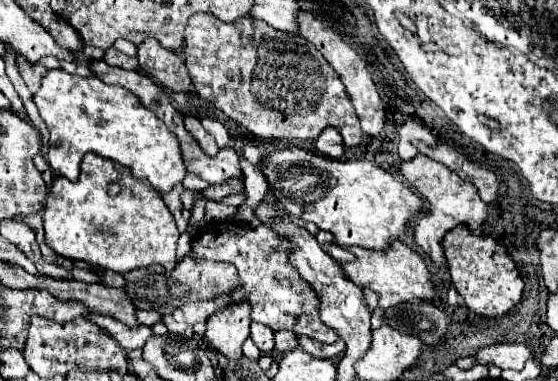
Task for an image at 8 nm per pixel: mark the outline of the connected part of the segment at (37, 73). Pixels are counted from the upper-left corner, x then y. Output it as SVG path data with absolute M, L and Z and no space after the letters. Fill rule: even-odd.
M16 53L16 63L18 63L18 71L20 71L22 79L26 81L28 89L30 89L32 93L38 91L40 81L42 81L42 77L44 77L44 73L46 73L48 69L58 69L58 67L60 67L58 59L54 59L54 57L44 57L44 59L36 61L36 63L28 63L20 53Z

